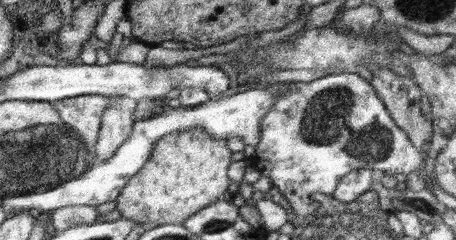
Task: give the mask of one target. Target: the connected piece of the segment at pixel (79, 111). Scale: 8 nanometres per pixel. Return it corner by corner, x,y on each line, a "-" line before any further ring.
87,95
86,97
56,101
52,103
52,106
61,115
62,122
69,124
86,140
86,146
89,147
91,156
91,162
86,164
86,170
88,170
95,160
95,156
93,156
94,144
100,136
102,117
110,108
109,98
99,95

